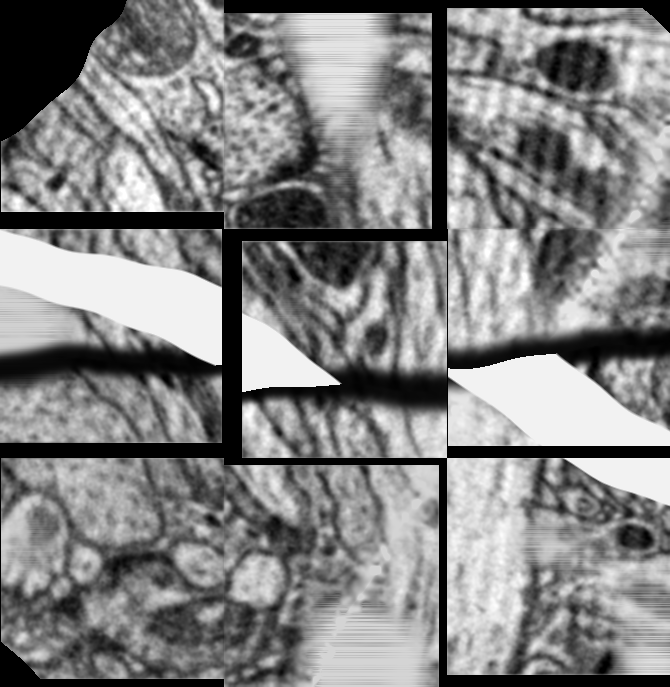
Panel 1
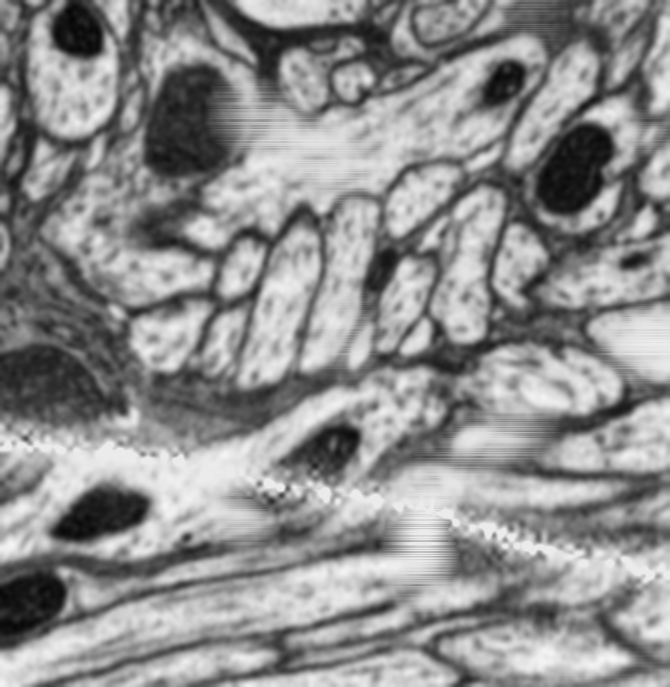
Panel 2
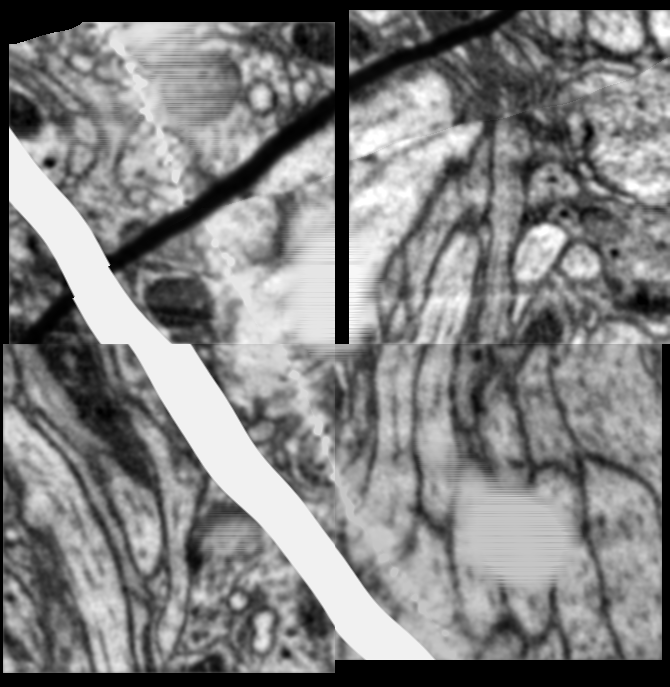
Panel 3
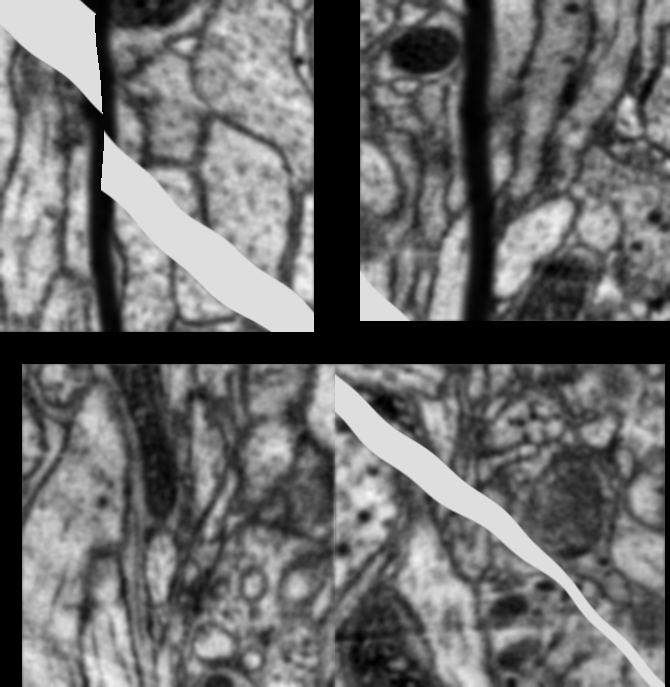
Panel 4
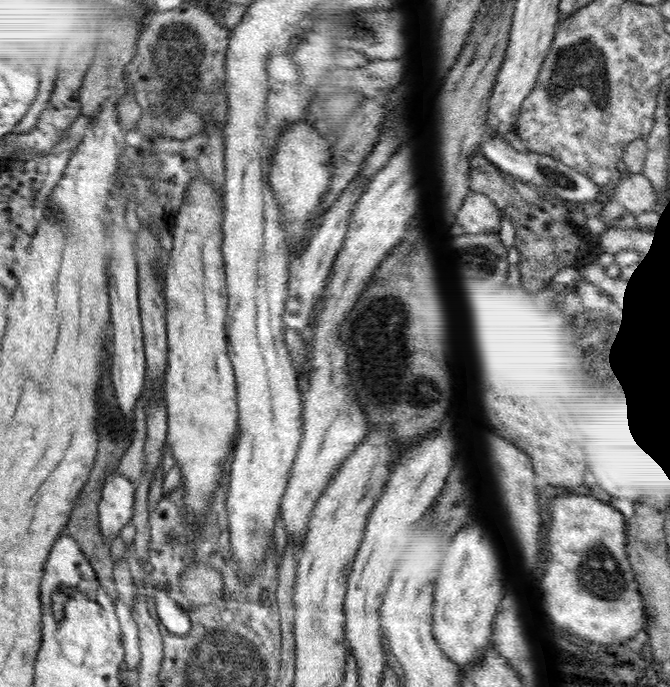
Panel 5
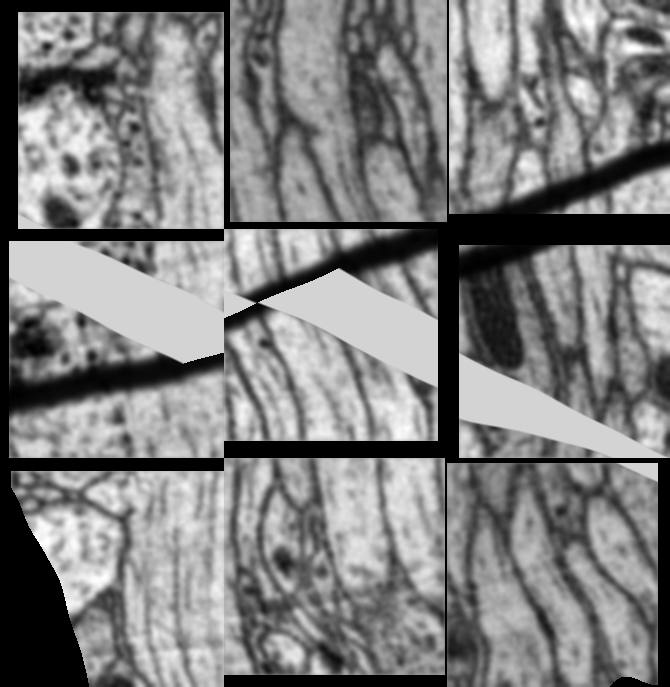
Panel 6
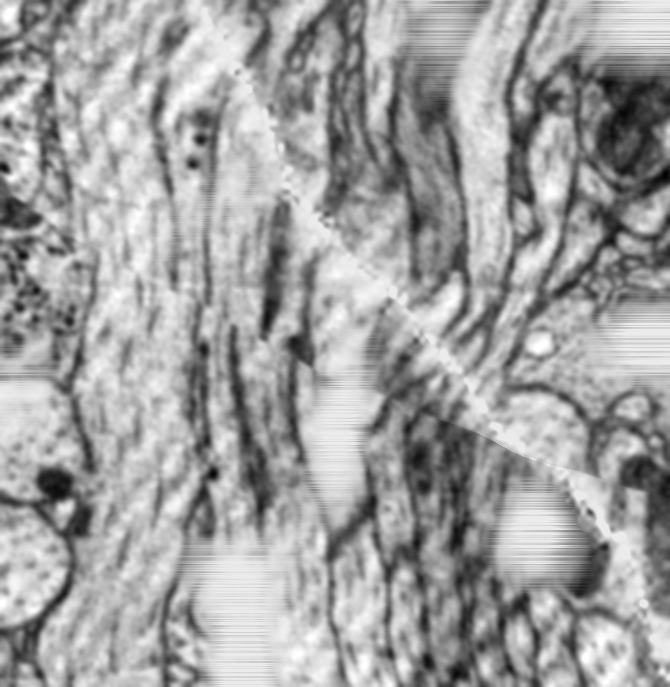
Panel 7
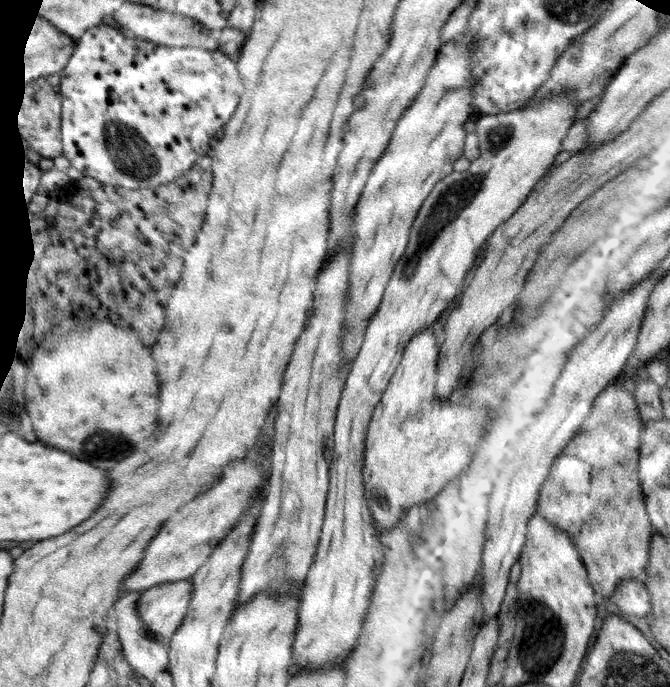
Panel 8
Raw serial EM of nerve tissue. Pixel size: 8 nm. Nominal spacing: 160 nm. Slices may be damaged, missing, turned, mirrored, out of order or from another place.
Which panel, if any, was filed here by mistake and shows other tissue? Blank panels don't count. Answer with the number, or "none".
2

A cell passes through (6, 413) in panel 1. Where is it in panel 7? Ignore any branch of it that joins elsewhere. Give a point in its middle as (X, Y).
(582, 367)

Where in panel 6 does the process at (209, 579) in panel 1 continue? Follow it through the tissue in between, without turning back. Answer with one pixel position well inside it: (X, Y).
(583, 92)

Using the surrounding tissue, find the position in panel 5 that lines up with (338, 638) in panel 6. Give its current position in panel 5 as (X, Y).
(143, 621)

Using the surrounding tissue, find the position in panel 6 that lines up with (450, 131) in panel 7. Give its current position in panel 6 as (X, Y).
(505, 27)

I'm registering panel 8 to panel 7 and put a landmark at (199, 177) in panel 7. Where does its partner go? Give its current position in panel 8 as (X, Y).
(342, 228)

